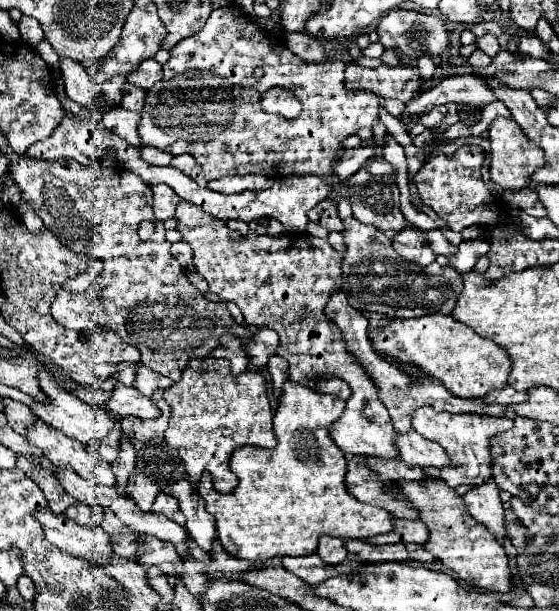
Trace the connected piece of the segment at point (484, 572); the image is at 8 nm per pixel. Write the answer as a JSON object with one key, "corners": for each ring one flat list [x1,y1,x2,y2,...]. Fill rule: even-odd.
{"corners":[[427,477,427,485,419,483,399,483,401,491,405,497,411,501,415,509,421,513,421,521,429,529,429,541,423,545,429,553,433,553,445,567,453,569,463,581,483,587,489,591,499,591,499,593,511,593,513,591,513,581,511,581,511,569,509,569,509,557,503,549,503,545,485,529,479,527,465,503,463,497,455,493,445,481,441,479,431,479],[479,527,479,529,477,529]]}

